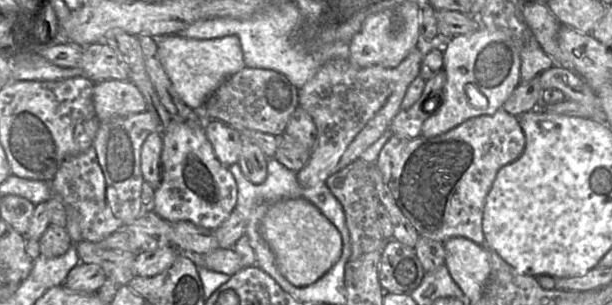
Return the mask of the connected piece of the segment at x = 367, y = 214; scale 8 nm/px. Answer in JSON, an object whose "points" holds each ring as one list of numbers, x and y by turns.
{"points":[[358,159,329,176,324,182,344,210,352,249,349,260,357,259,364,254,378,250,386,242,378,227,376,209,380,201,373,181,369,176,370,165,372,164,364,163]]}

